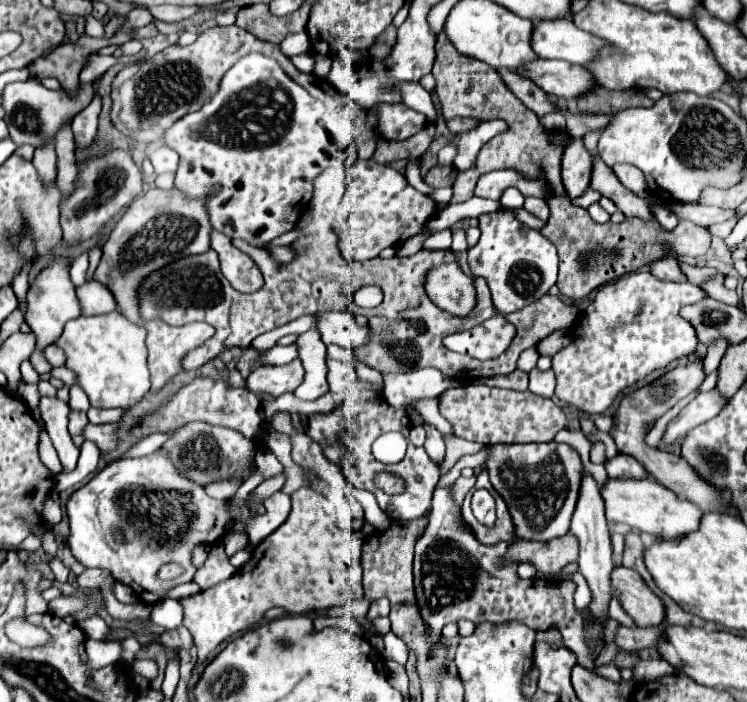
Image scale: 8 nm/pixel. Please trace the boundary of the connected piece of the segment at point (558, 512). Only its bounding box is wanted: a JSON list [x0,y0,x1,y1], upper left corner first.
[484,444,580,540]

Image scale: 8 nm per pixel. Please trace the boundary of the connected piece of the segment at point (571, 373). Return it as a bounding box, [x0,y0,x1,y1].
[552,272,708,416]

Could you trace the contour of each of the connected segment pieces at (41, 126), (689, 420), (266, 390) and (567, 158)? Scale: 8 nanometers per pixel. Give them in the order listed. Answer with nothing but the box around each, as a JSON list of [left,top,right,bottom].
[[2,78,92,146],[658,390,726,446],[246,360,304,396],[560,138,592,198]]

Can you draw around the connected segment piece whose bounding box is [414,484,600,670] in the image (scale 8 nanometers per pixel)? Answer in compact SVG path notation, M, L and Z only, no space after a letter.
M452 484L436 486L428 528L416 538L414 554L416 596L420 612L426 624L432 628L432 636L428 640L434 642L448 622L458 620L472 620L474 624L522 622L534 630L548 630L552 624L556 624L564 638L564 646L578 656L582 666L594 670L594 658L598 656L600 646L596 646L592 652L582 640L582 616L572 600L576 584L572 580L520 580L516 574L518 564L506 560L510 546L512 542L492 546L480 544L474 534L460 524L460 510L452 496Z

